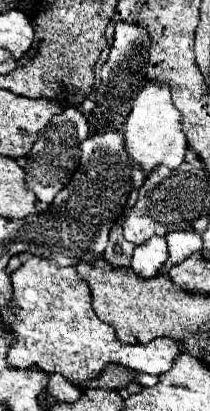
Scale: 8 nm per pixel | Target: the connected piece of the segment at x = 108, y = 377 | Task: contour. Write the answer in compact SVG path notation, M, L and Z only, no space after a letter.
M108 365L102 375L86 385L80 385L80 389L86 389L86 387L104 387L104 389L126 389L132 381L136 379L136 373L132 373L132 369L126 369L122 365Z

